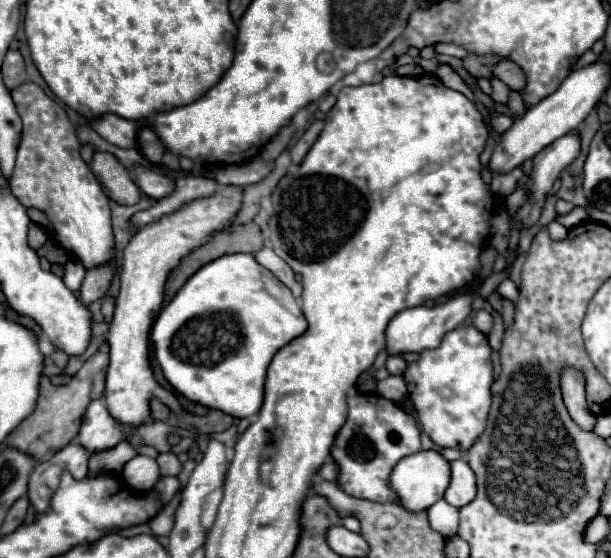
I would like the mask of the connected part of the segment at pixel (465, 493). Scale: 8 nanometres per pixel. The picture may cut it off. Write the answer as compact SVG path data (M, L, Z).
M463 459L451 461L451 483L445 491L445 501L459 509L475 499L475 493L475 473L471 467Z

